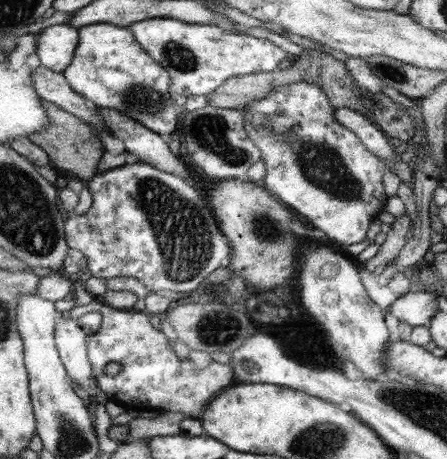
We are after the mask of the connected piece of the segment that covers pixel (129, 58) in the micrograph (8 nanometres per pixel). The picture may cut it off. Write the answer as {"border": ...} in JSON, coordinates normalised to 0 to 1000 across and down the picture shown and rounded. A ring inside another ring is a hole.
{"border":[[[215,50],[179,59],[177,68],[179,94],[168,129],[141,155],[154,185],[217,235],[260,237],[358,294],[387,294],[409,233],[378,216],[385,163],[371,146],[277,57]]]}

